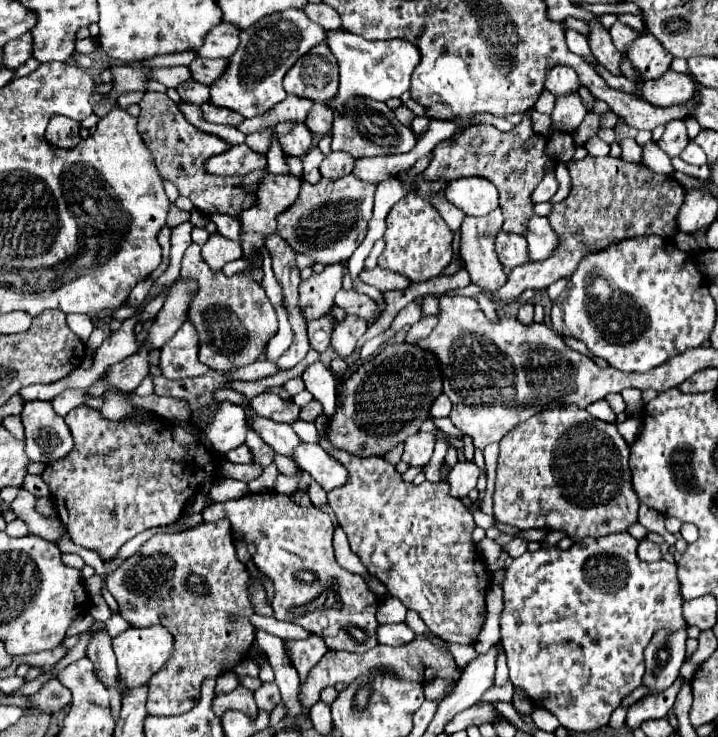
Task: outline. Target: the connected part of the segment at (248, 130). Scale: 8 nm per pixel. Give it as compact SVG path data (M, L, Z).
M287 95L287 99L283 99L283 103L277 103L271 111L267 111L267 115L257 115L255 119L245 119L237 129L243 131L245 135L251 135L251 133L271 129L281 121L305 121L305 117L313 105L315 103L311 99Z

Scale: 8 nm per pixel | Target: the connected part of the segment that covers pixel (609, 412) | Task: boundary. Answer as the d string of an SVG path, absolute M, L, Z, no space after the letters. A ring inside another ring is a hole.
M607 401L591 403L591 407L587 407L587 411L589 411L595 419L601 419L601 421L607 423L616 423L616 415L613 413L613 409L609 407L609 403L607 403Z

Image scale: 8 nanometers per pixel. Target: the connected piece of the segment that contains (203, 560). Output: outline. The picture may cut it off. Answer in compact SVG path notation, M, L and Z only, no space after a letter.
M227 521L201 523L177 535L157 533L131 555L121 569L107 577L107 589L119 603L119 615L131 627L163 625L175 639L175 655L171 657L171 663L149 683L149 715L183 715L191 711L201 699L203 681L235 669L253 645L255 627L251 617L255 615L255 607L251 603L251 575L235 553L231 525Z

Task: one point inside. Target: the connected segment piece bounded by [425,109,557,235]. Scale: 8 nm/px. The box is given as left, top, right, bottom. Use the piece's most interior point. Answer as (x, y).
(515, 162)

